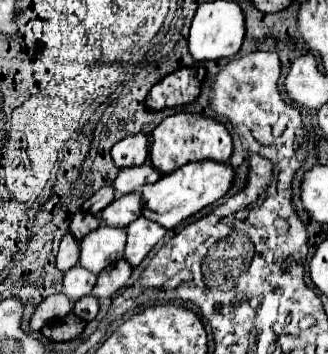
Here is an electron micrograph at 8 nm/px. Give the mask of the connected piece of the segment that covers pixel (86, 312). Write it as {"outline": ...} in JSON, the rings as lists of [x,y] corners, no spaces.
{"outline":[[[84,296],[84,298],[76,300],[72,312],[74,312],[80,320],[84,320],[84,322],[94,320],[94,316],[98,314],[98,298],[94,298],[94,296]]]}

